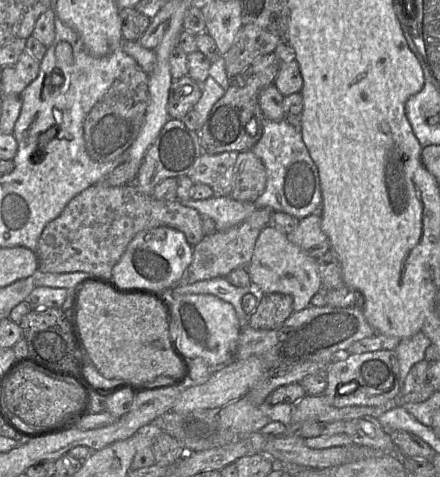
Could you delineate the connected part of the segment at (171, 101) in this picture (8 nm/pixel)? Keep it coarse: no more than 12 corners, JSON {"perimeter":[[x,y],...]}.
{"perimeter":[[191,77],[173,80],[170,119],[182,120],[202,95]]}

